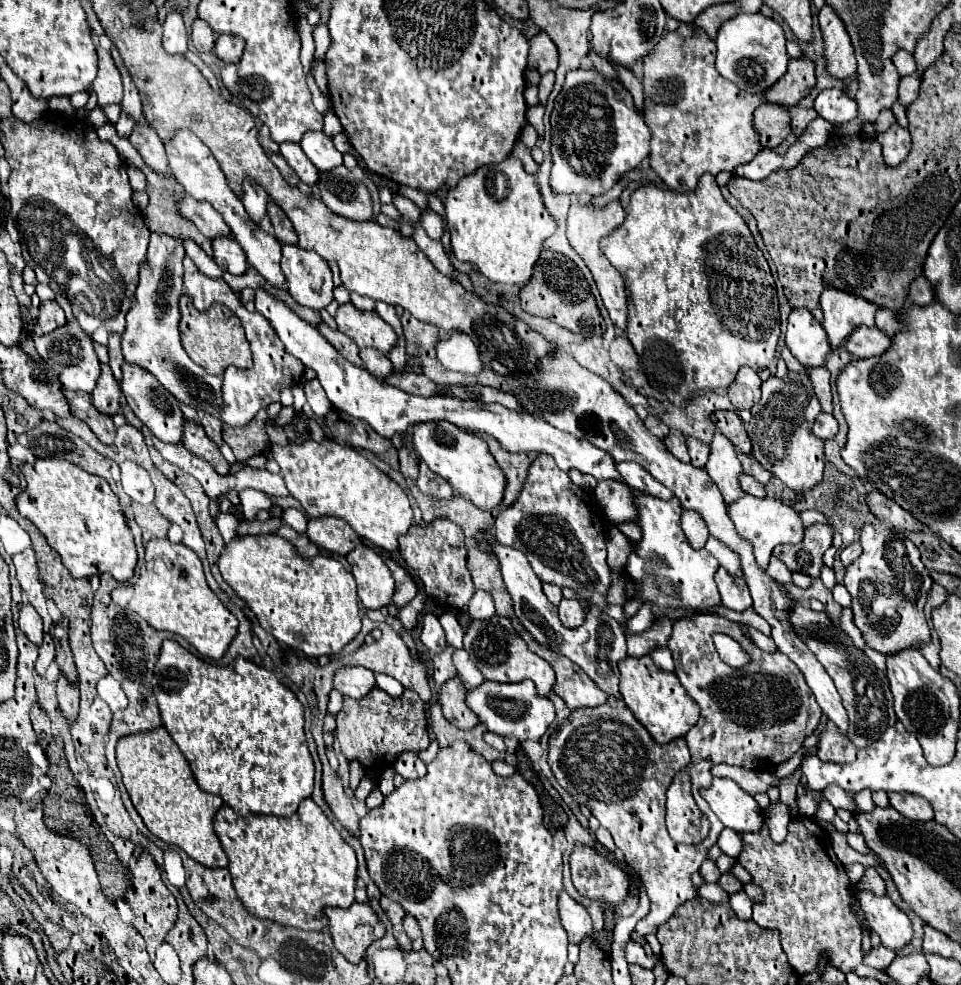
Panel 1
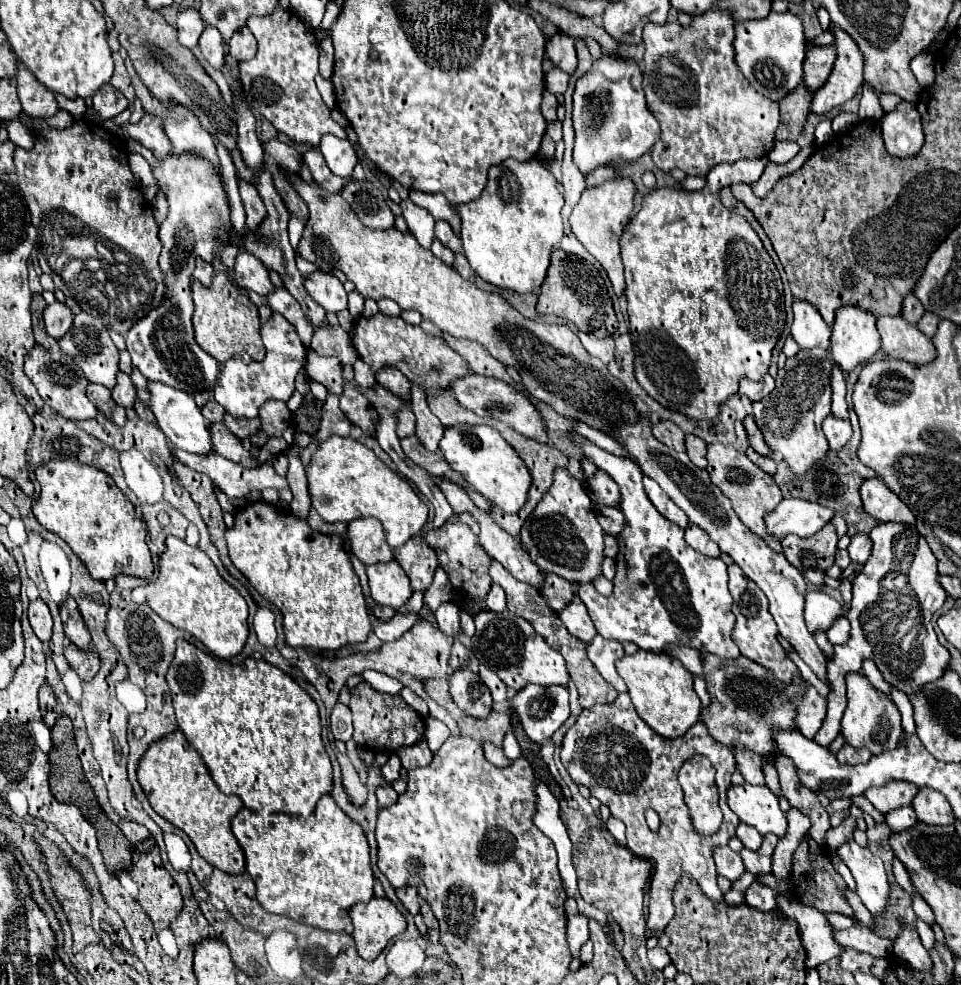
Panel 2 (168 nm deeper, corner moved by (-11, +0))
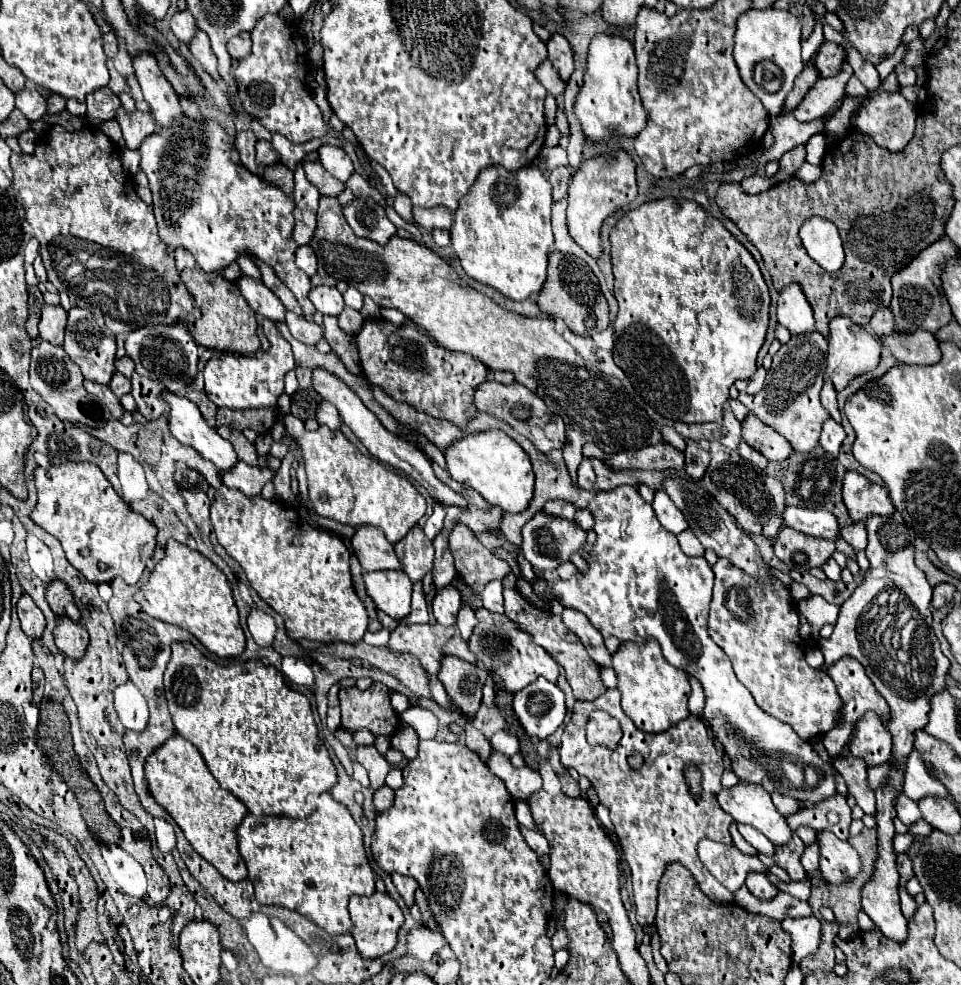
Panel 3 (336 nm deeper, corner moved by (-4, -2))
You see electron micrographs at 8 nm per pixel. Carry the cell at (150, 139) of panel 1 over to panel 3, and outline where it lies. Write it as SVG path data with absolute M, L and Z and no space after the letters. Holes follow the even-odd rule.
M118 108L114 120L120 124L126 148L130 148L130 150L138 150L142 140L156 132L156 124L154 124L154 118L150 116L150 112L134 110L128 114L128 112L124 112L124 108Z

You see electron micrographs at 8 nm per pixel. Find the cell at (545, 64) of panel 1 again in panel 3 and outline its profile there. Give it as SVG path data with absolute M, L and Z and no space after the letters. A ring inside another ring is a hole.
M552 34L552 38L548 40L548 60L564 82L568 82L574 72L572 56L574 54L572 54L570 42L562 34Z

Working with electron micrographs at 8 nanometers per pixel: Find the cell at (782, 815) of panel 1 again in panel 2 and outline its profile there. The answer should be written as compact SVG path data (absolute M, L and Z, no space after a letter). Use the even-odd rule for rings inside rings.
M767 834L763 838L763 846L757 852L741 850L741 860L745 868L753 874L769 874L771 872L771 856L779 838L775 834Z

